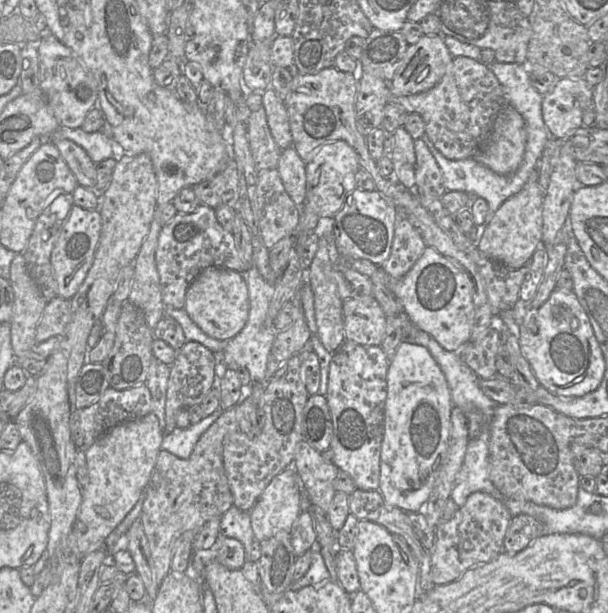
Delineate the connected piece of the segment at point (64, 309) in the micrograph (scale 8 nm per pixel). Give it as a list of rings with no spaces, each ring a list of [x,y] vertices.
[[[56,296],[46,303],[37,325],[35,342],[40,343],[52,336],[64,333],[70,320],[70,300]]]

